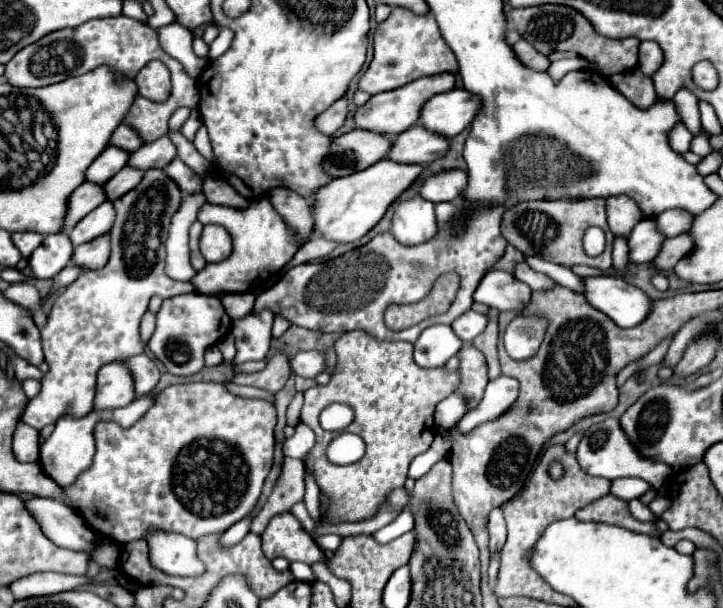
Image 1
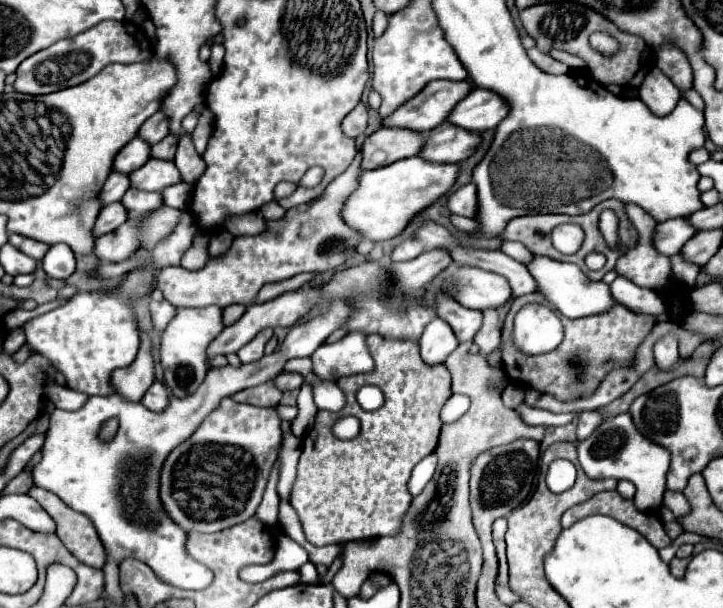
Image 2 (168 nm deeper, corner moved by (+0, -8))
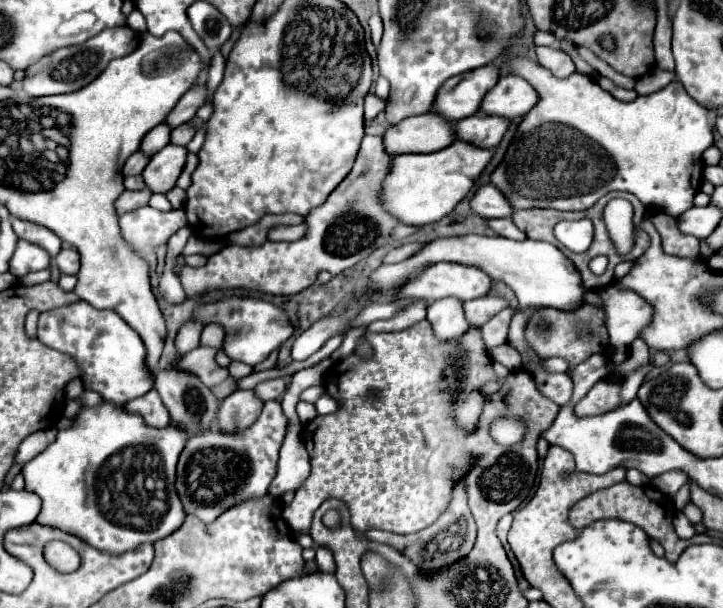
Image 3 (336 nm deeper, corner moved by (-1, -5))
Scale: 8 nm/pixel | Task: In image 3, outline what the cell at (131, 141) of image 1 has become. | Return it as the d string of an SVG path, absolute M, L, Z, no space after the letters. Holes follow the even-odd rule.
M202 85L202 89L194 89L194 87L192 87L190 93L186 93L186 95L176 103L176 107L166 115L164 123L166 123L170 129L174 129L174 127L178 127L178 125L194 119L196 109L198 109L200 105L204 105L202 97L206 97L204 85Z

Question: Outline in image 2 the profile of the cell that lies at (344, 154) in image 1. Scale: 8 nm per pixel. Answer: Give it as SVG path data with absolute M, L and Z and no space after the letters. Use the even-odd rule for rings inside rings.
M381 128L363 144L363 170L375 170L401 158L417 156L425 136L409 128Z

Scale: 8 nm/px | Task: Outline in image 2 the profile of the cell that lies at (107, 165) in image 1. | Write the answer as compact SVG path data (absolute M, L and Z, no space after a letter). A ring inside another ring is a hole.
M135 136L115 158L115 166L113 170L119 172L133 172L137 168L141 168L147 160L149 160L149 150L151 146L145 140L139 140L139 136Z

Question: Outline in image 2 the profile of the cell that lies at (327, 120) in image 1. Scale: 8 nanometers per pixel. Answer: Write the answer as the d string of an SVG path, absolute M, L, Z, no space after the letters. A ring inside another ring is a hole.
M359 104L349 116L345 116L341 128L343 128L343 132L345 132L347 136L357 138L359 134L365 132L367 120L369 120L369 108L367 108L367 104Z

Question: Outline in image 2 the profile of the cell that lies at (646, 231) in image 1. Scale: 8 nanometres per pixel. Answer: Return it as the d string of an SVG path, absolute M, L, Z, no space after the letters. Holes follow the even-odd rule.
M671 218L671 220L657 224L655 246L661 254L673 256L673 254L681 252L683 244L695 234L697 234L697 230L693 230L693 226L689 224L689 218Z

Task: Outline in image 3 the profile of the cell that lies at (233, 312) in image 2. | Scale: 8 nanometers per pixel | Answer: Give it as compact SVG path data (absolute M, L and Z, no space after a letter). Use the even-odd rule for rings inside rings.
M210 323L204 327L202 331L202 343L200 345L208 345L208 347L220 347L224 341L224 327L220 323Z

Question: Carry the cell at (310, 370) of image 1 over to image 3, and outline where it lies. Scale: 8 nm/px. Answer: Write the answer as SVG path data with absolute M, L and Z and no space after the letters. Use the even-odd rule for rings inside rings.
M278 377L278 379L268 379L268 381L262 381L254 387L254 391L258 393L258 397L262 397L264 401L270 401L270 399L278 399L284 391L286 391L286 379L284 377Z

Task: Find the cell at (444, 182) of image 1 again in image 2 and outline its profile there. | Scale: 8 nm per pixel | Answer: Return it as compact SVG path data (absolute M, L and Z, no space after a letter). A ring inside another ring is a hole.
M471 182L463 188L459 188L451 198L449 198L449 210L459 216L475 218L477 216L477 186Z

